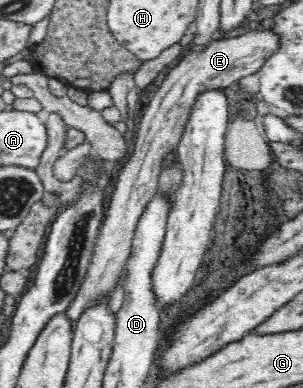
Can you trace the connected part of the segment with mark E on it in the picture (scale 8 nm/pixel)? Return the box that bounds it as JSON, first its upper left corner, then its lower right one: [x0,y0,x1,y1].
[67,27,281,326]

